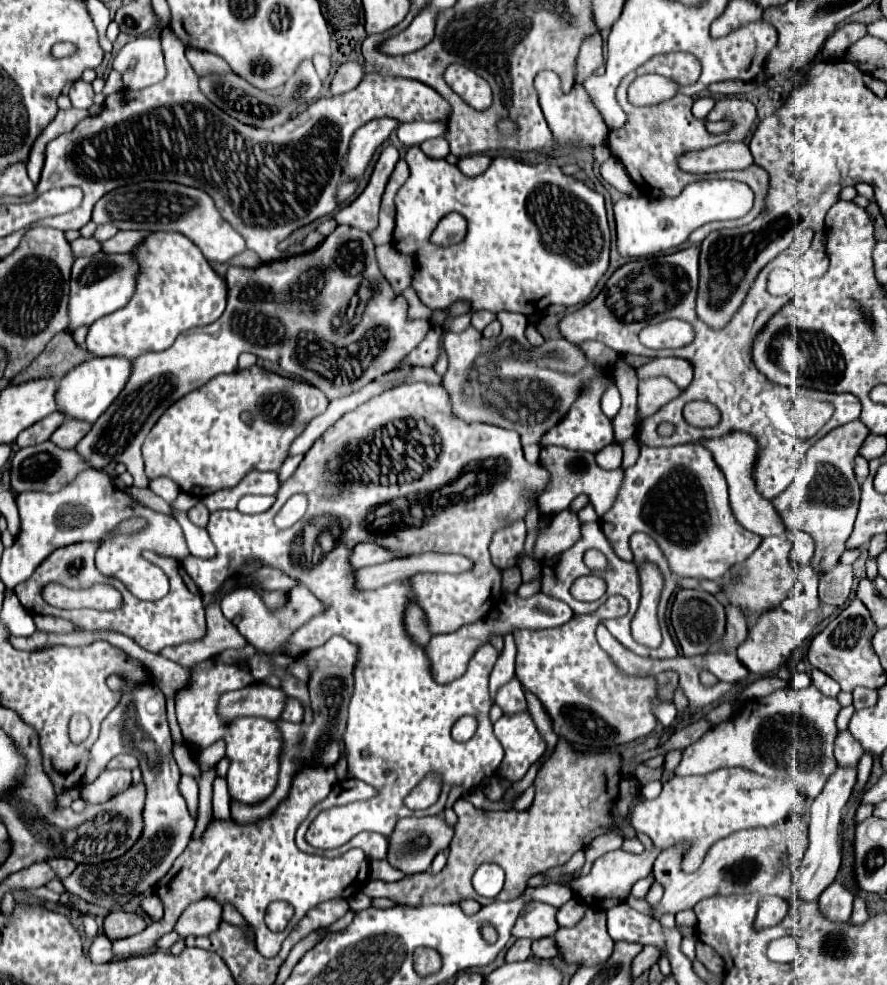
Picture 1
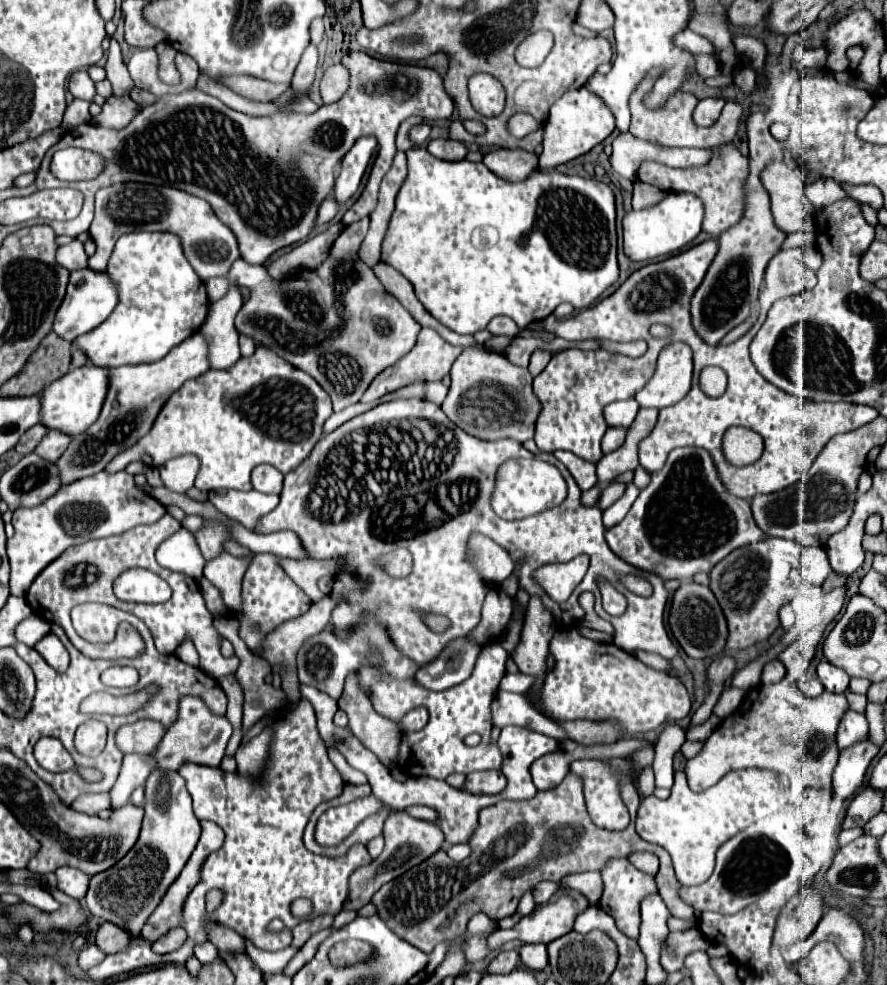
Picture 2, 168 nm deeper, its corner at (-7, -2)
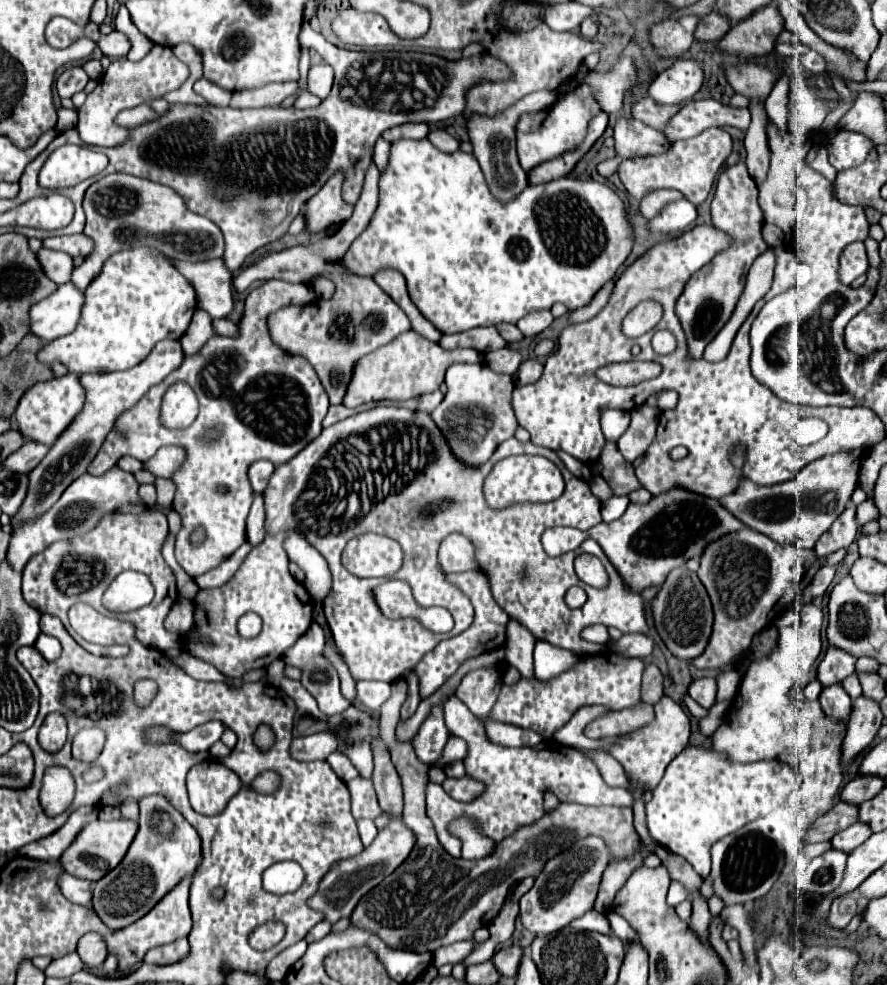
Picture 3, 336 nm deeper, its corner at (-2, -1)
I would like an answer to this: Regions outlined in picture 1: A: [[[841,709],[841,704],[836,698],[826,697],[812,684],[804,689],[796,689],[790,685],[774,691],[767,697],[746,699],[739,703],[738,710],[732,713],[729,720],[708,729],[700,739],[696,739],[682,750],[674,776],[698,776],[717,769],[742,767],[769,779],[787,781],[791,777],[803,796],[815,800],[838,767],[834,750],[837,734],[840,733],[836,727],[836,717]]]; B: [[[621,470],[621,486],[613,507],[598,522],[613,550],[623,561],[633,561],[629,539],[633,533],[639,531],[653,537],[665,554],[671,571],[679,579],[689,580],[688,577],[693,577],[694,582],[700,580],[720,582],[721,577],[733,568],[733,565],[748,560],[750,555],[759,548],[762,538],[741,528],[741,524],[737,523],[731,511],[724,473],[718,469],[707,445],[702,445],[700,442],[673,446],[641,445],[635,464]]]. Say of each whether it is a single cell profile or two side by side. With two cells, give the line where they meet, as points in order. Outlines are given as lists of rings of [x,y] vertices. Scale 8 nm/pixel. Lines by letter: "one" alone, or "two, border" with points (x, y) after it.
A: one
B: one

